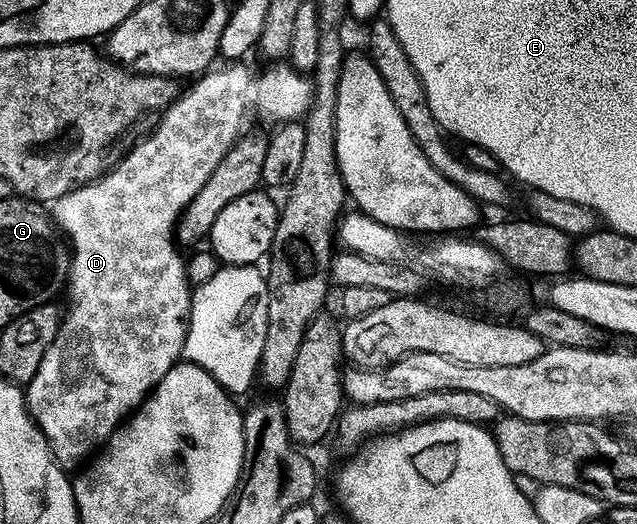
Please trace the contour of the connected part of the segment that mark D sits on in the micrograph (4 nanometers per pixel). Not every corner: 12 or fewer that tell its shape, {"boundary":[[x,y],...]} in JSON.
{"boundary":[[232,62],[51,201],[68,308],[26,385],[65,469],[184,355],[185,208],[313,81]]}

